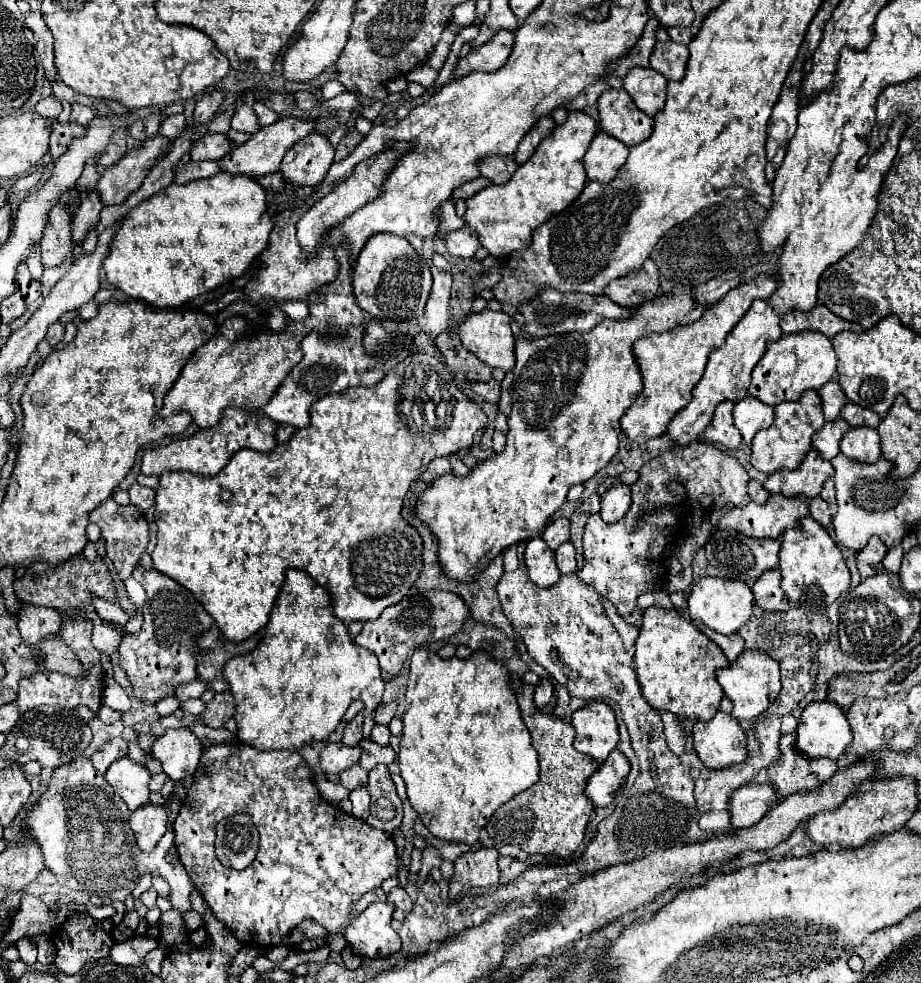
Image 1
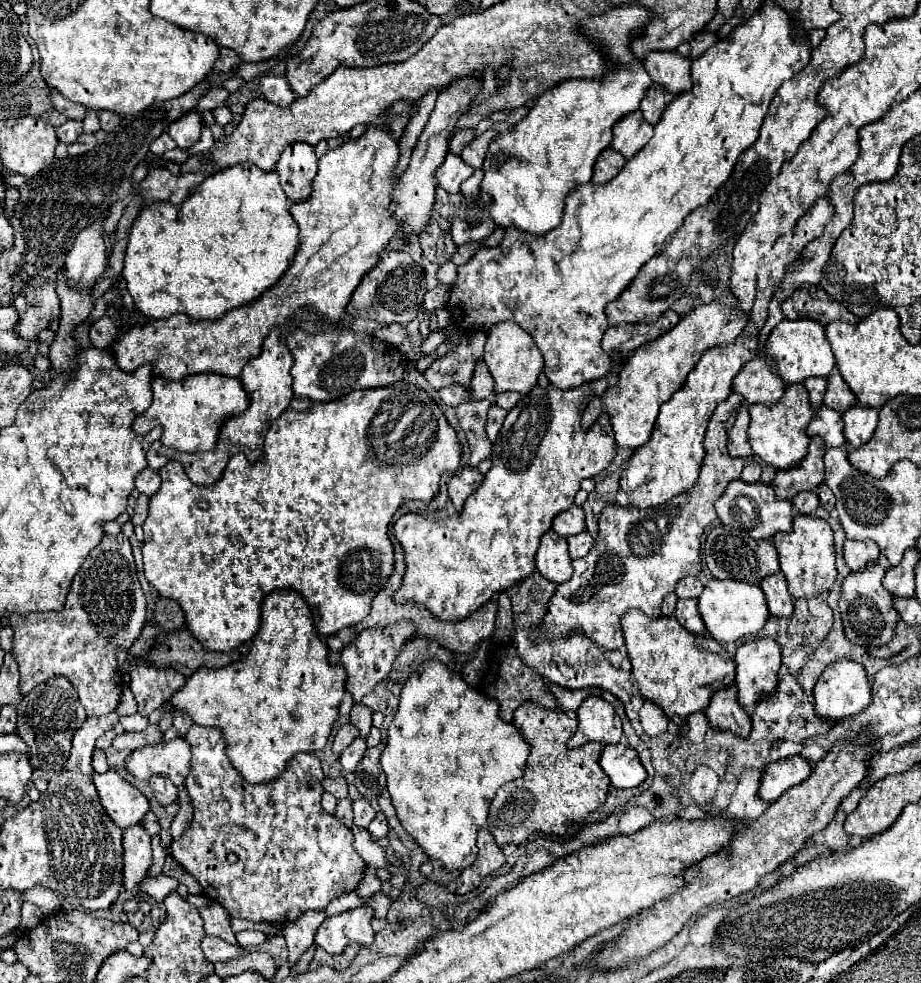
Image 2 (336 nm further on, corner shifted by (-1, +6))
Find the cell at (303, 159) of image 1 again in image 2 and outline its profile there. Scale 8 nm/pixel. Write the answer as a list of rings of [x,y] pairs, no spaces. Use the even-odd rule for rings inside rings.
[[[291,143],[275,169],[291,203],[305,201],[311,195],[311,183],[317,175],[317,157],[311,145]]]

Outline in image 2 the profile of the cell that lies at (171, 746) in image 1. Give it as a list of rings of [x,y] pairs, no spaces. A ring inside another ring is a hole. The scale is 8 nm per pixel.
[[[177,737],[165,745],[157,743],[133,751],[125,759],[123,767],[139,781],[149,781],[151,775],[163,775],[169,777],[179,787],[185,783],[185,777],[189,775],[189,761],[191,761],[189,743]]]

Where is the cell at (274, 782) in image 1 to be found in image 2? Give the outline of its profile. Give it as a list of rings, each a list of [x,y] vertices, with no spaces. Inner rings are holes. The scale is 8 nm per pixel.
[[[191,725],[185,739],[191,743],[191,773],[185,787],[191,797],[193,819],[185,833],[171,843],[171,855],[199,881],[205,897],[221,903],[233,917],[287,925],[309,909],[325,911],[331,899],[357,889],[367,865],[351,847],[351,829],[321,807],[323,771],[313,753],[295,755],[287,763],[287,771],[275,781],[251,785],[231,767],[221,731]],[[229,851],[239,855],[237,865],[227,863]]]

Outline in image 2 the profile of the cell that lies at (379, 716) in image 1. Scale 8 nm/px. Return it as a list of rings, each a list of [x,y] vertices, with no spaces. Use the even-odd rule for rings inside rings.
[[[355,703],[353,709],[351,709],[351,723],[359,729],[359,733],[363,737],[367,737],[369,729],[371,729],[371,709],[369,707],[363,707],[361,703]]]

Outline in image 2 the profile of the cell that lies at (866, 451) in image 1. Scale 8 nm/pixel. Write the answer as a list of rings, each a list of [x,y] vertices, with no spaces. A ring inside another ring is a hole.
[[[849,407],[843,413],[843,421],[845,421],[845,437],[847,443],[857,449],[863,443],[867,443],[877,427],[877,409],[875,407]]]

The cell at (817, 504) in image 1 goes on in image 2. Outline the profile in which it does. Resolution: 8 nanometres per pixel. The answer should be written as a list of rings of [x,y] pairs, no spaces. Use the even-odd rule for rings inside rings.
[[[803,491],[803,493],[795,495],[795,497],[791,499],[791,503],[793,503],[795,511],[799,511],[799,513],[803,513],[803,515],[813,515],[815,509],[817,509],[817,505],[819,505],[819,497],[817,497],[817,493],[813,493],[813,491]]]

